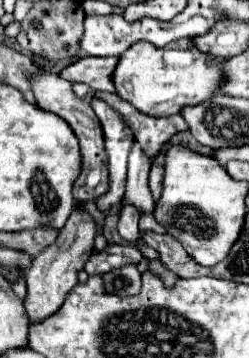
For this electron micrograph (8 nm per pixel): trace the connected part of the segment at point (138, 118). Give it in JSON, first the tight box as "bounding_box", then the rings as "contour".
{"bounding_box":[96,93,188,157],"contour":[[[96,93],[102,101],[106,101],[110,107],[122,113],[126,123],[130,125],[134,137],[142,145],[144,153],[148,157],[156,157],[162,149],[164,143],[168,143],[176,133],[186,131],[188,125],[182,119],[182,115],[172,115],[172,117],[148,117],[140,111],[136,111],[132,105],[128,105],[124,99],[120,99],[116,93]]]}

